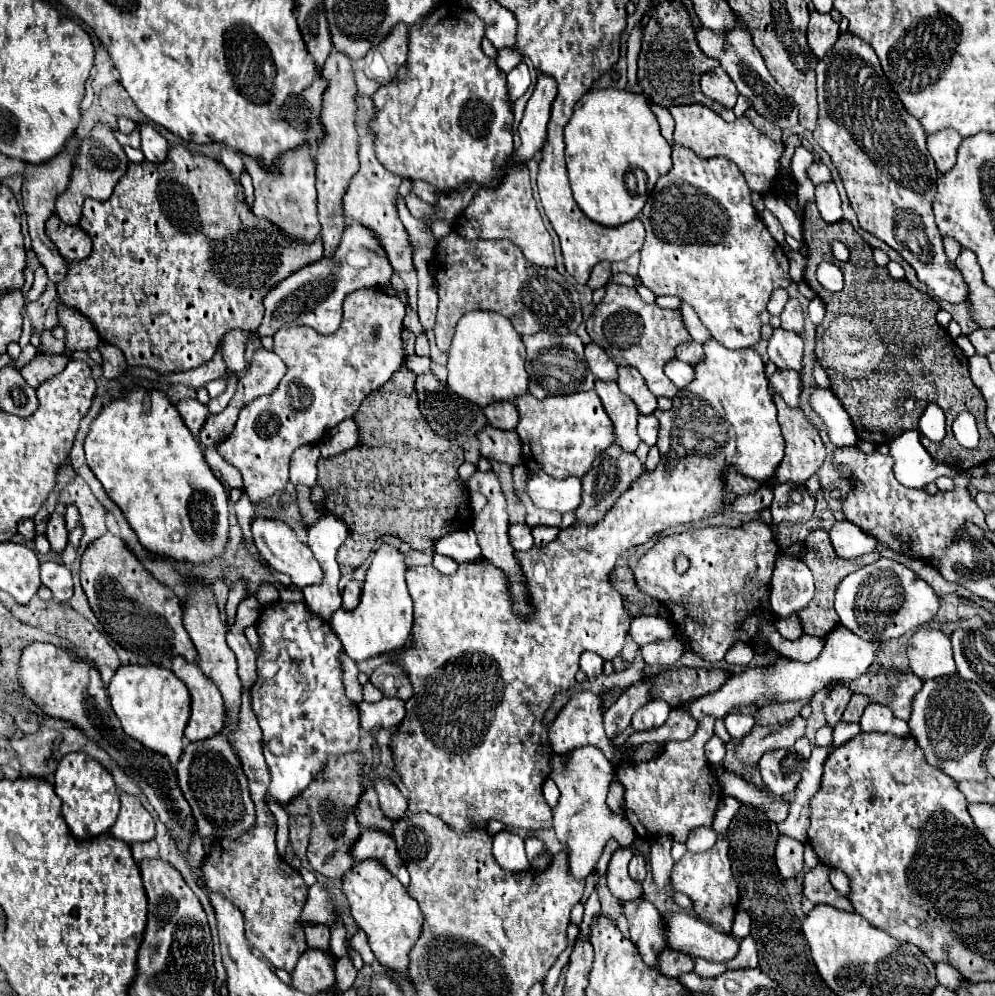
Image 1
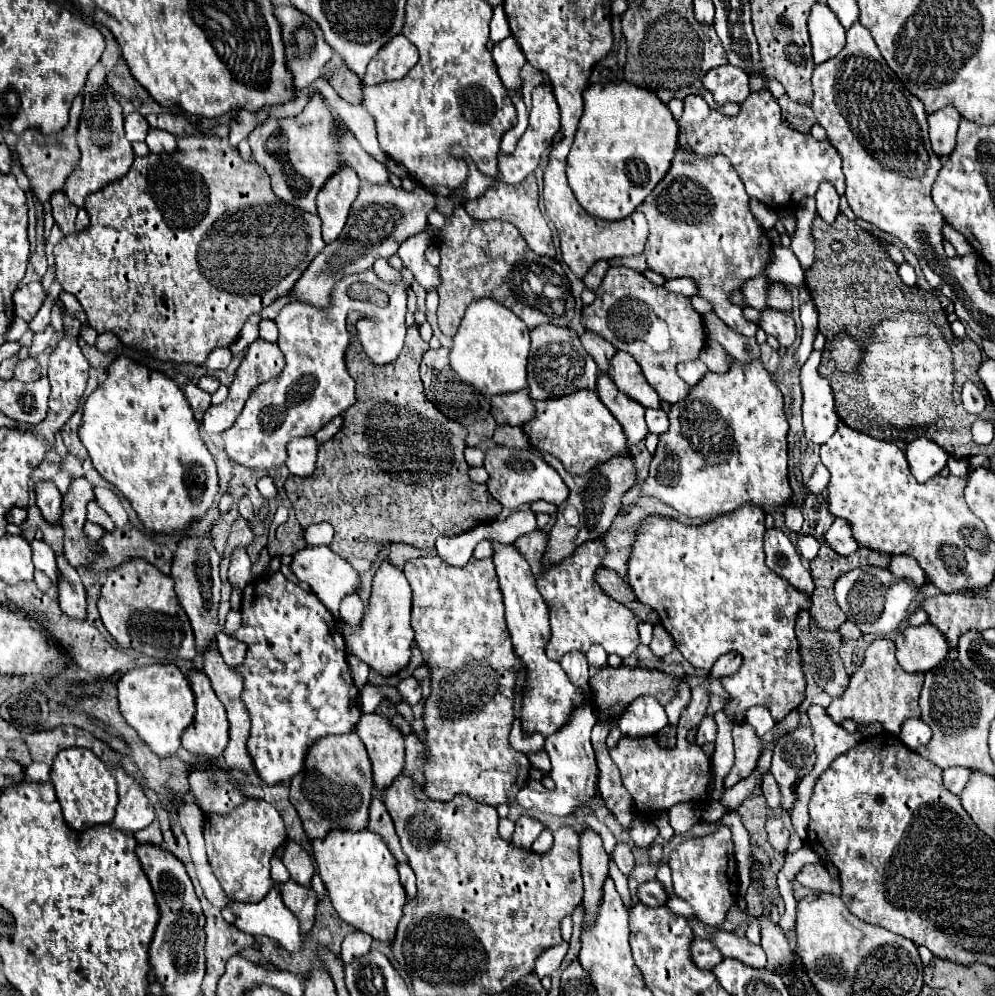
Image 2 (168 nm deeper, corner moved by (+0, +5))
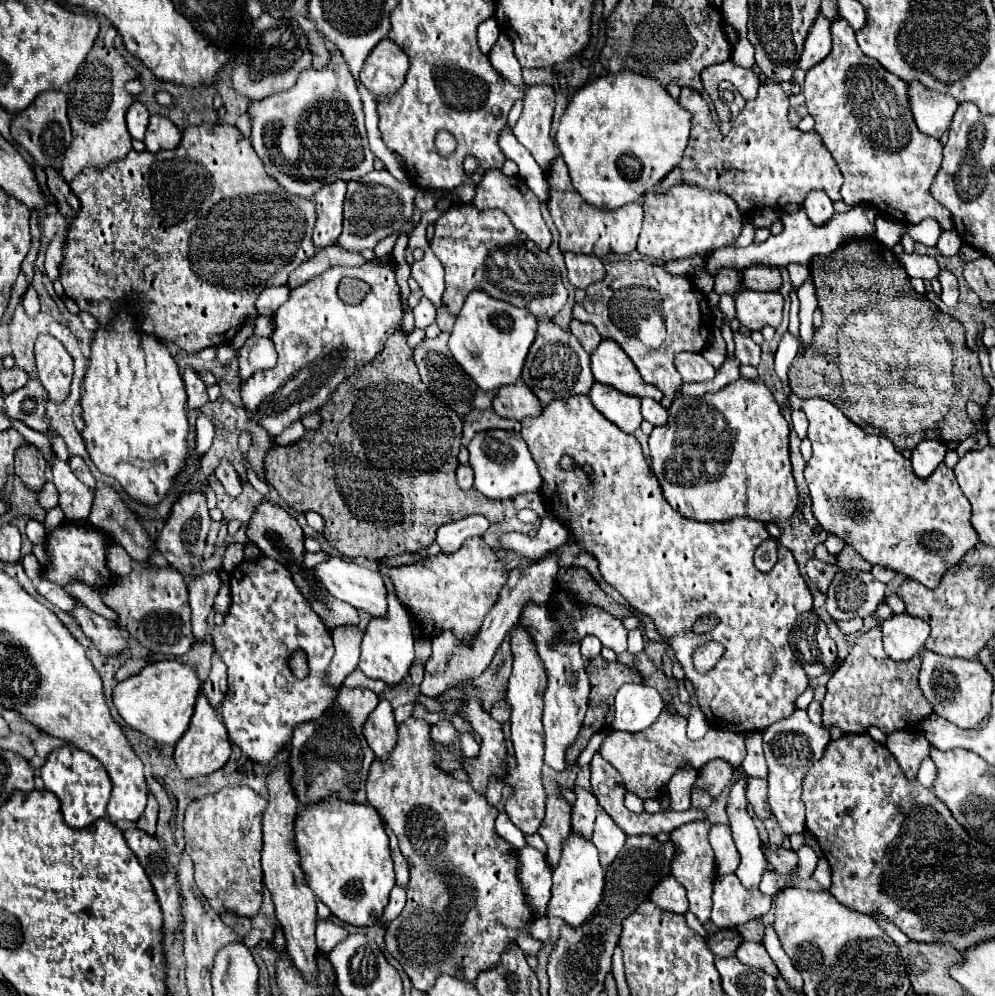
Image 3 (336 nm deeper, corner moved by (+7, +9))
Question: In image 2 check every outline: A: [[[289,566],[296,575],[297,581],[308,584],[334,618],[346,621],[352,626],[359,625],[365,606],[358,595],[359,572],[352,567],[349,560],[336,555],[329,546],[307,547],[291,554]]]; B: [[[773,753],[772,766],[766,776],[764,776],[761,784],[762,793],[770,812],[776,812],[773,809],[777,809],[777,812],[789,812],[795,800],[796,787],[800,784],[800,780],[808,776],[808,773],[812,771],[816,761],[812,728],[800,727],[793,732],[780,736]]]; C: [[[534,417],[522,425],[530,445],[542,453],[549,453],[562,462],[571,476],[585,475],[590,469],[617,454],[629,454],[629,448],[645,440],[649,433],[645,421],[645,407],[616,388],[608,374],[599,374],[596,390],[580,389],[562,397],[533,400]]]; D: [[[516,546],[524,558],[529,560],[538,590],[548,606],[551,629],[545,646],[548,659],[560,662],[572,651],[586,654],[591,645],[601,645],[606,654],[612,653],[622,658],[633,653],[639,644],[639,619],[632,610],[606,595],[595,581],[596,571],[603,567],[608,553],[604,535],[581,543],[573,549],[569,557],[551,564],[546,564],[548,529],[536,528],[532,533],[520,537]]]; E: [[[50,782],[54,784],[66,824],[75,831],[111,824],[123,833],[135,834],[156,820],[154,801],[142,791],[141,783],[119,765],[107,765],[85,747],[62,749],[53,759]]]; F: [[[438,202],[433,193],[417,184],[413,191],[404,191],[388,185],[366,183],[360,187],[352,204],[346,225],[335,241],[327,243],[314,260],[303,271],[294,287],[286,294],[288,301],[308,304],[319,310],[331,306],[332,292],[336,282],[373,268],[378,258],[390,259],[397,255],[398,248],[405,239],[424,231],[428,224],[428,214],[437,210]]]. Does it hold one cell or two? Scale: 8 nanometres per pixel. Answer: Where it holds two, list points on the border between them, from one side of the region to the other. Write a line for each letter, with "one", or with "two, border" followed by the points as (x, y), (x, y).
A: two, border (357, 591), (349, 592), (340, 601), (338, 605), (338, 616), (340, 618)
B: two, border (768, 772), (773, 776), (780, 791), (781, 810)
C: two, border (595, 390), (599, 400), (617, 420), (628, 448)
D: one
E: two, border (114, 767), (118, 802), (114, 809), (111, 823)
F: one

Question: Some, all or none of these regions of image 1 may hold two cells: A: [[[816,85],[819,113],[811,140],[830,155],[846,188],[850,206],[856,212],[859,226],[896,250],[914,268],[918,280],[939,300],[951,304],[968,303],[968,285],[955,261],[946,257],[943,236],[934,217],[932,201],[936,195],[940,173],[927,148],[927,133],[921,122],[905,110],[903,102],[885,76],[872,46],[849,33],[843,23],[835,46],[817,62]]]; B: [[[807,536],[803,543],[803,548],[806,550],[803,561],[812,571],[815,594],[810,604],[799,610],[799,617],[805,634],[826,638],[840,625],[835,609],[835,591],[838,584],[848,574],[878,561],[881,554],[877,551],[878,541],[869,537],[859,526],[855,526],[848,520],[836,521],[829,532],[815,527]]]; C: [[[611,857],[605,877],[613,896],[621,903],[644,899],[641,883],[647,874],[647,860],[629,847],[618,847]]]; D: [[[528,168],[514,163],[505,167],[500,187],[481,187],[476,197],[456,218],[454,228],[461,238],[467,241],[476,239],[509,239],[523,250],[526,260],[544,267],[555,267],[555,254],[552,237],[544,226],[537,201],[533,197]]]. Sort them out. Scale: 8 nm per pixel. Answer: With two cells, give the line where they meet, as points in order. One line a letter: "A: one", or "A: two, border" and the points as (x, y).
A: one
B: two, border (829, 532), (831, 546), (844, 559), (851, 559), (874, 550), (876, 551)
C: two, border (633, 853), (627, 863), (627, 870), (628, 874), (640, 883)
D: one

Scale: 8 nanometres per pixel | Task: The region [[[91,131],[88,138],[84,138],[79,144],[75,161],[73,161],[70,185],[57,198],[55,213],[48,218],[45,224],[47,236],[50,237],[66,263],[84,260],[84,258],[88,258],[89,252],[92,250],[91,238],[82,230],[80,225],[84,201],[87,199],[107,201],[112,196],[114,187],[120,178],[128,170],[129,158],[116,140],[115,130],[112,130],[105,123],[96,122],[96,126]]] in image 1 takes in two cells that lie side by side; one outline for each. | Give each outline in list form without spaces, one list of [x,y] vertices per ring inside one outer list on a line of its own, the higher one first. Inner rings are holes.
[[[96,122],[88,138],[84,138],[75,161],[73,161],[73,172],[68,189],[56,200],[55,214],[61,222],[69,225],[79,225],[82,218],[82,206],[87,199],[94,201],[107,201],[112,196],[114,187],[128,170],[129,158],[126,156],[123,147],[116,140],[114,131],[105,123]]]
[[[53,213],[45,224],[45,231],[66,263],[88,258],[92,250],[92,241],[80,224],[69,225],[61,222],[60,218]]]

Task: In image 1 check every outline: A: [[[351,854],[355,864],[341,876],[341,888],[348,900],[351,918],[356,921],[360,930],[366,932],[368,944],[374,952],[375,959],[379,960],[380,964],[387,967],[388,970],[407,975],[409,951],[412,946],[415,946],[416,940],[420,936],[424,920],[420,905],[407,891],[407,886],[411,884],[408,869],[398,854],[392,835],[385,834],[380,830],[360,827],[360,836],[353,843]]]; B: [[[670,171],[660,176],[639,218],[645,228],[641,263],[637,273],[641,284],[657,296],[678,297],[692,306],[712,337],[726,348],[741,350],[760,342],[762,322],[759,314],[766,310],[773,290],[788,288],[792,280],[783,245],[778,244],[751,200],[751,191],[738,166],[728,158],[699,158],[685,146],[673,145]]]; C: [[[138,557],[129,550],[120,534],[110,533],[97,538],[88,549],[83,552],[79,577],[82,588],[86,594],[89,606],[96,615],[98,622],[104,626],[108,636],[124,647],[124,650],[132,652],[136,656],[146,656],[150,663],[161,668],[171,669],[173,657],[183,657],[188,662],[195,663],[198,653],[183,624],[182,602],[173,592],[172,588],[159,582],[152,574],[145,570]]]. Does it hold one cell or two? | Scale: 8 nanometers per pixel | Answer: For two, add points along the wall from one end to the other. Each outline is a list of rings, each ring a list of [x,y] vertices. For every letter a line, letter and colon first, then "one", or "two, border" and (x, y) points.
A: two, border (355, 863), (368, 857), (375, 857), (406, 887)
B: one
C: one

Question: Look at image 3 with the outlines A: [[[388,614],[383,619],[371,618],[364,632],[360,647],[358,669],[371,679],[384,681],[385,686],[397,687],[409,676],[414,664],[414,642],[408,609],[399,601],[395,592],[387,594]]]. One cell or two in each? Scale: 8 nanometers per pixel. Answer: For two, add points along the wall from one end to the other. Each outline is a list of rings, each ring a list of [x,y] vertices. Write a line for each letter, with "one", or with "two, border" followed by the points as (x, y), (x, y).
A: one

